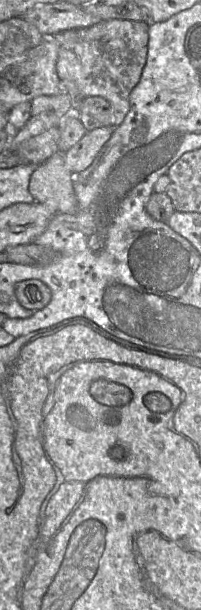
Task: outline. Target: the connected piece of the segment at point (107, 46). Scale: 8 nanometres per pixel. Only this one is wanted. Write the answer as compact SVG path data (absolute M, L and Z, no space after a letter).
M105 20L90 27L71 29L77 30L80 41L70 48L60 48L56 70L61 82L74 83L82 97L99 96L106 99L113 111L113 127L119 126L129 111L129 95L138 84L147 60L148 52L148 21Z

